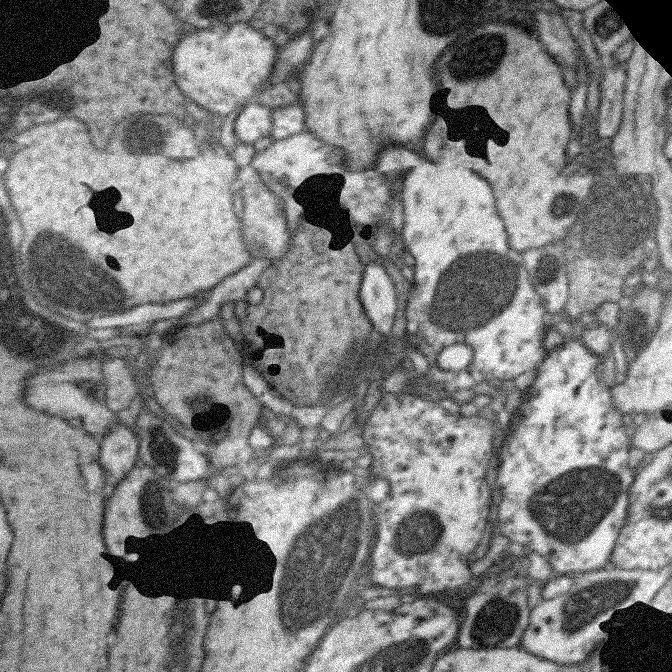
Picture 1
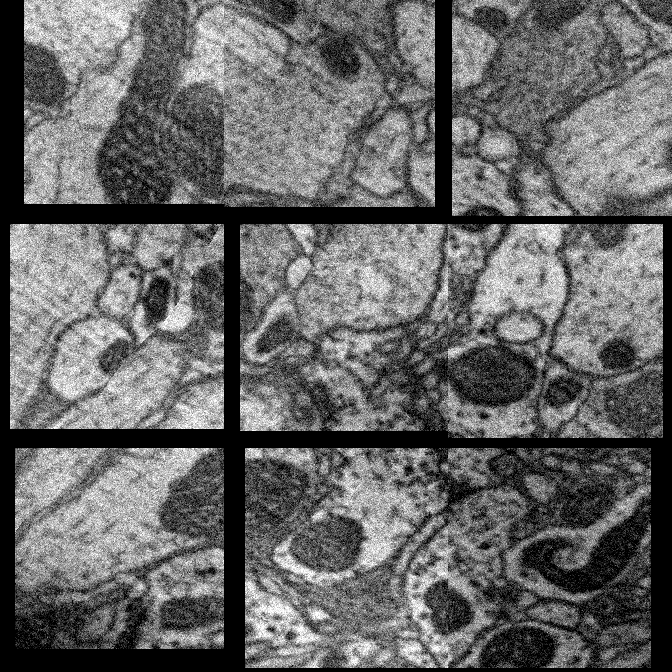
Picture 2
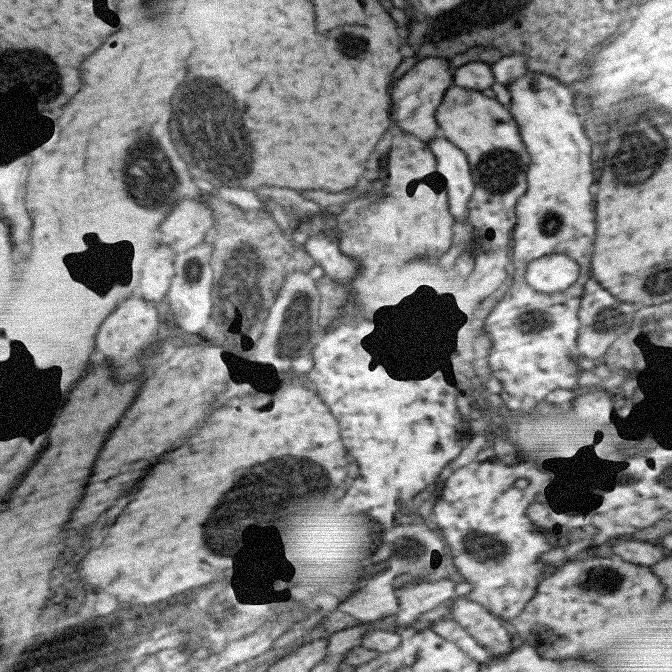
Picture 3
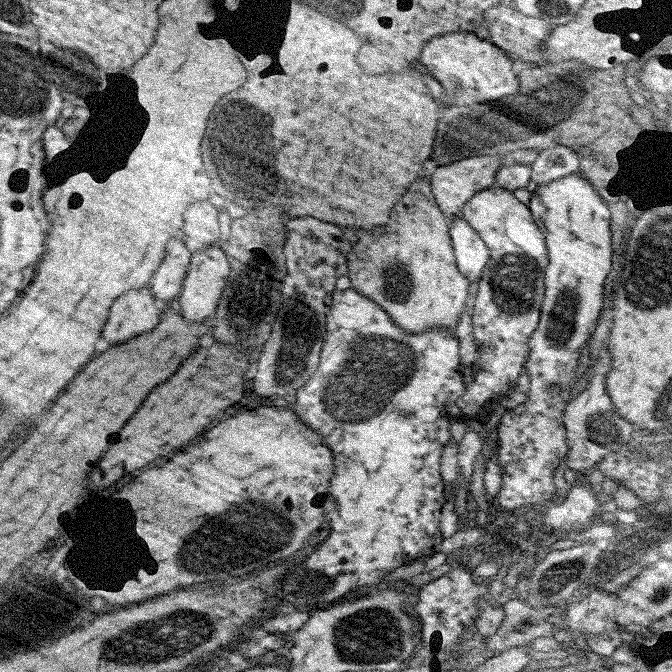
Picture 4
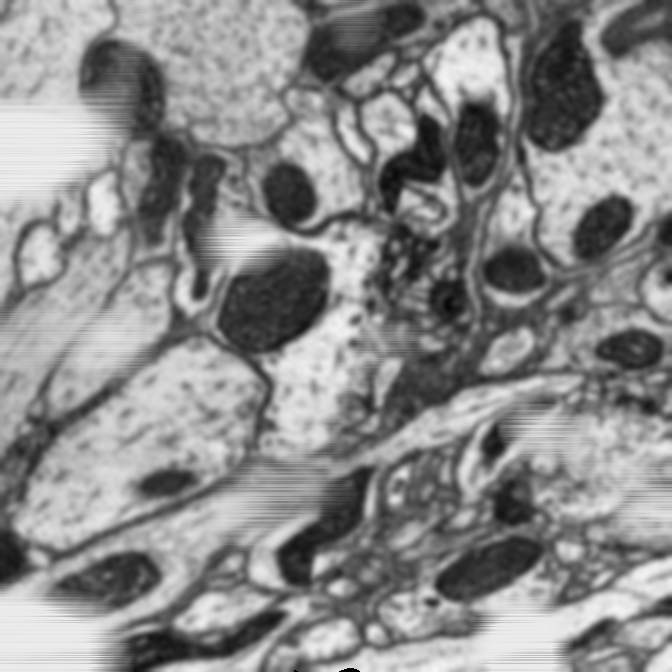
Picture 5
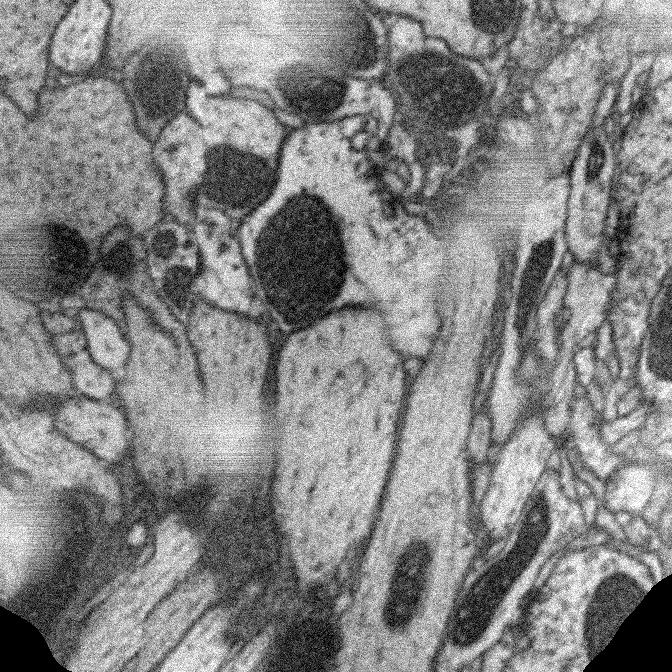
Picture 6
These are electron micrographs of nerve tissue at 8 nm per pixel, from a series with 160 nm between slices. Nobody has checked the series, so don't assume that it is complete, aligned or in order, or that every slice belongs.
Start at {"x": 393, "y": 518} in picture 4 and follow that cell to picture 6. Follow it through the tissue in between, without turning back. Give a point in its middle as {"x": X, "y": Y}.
{"x": 331, "y": 235}

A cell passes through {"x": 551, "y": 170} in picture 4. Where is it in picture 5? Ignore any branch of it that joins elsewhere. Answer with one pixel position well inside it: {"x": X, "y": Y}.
{"x": 466, "y": 5}

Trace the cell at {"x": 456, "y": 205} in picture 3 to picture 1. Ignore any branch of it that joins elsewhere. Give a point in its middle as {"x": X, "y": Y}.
{"x": 377, "y": 296}

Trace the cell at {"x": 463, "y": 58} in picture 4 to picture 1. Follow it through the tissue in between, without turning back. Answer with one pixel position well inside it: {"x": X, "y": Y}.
{"x": 220, "y": 69}

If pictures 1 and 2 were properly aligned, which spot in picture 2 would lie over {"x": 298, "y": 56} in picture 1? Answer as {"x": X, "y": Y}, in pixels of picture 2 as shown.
{"x": 534, "y": 110}

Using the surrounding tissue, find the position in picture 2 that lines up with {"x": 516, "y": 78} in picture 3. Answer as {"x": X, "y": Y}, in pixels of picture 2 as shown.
{"x": 509, "y": 132}

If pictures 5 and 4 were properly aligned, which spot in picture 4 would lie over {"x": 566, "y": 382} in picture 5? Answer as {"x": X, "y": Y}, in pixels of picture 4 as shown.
{"x": 628, "y": 529}

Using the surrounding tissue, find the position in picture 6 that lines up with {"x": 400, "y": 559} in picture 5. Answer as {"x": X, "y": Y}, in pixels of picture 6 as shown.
{"x": 611, "y": 380}

